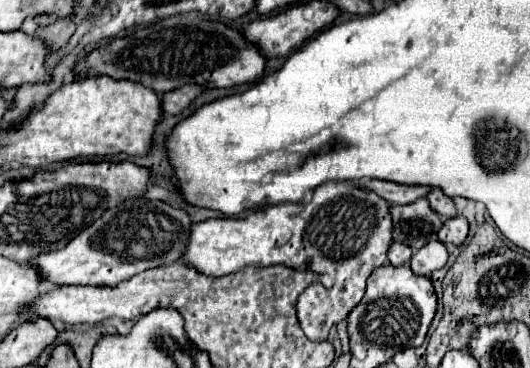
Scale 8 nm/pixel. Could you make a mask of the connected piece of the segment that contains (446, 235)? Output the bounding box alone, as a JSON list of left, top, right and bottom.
[438,216,468,246]

